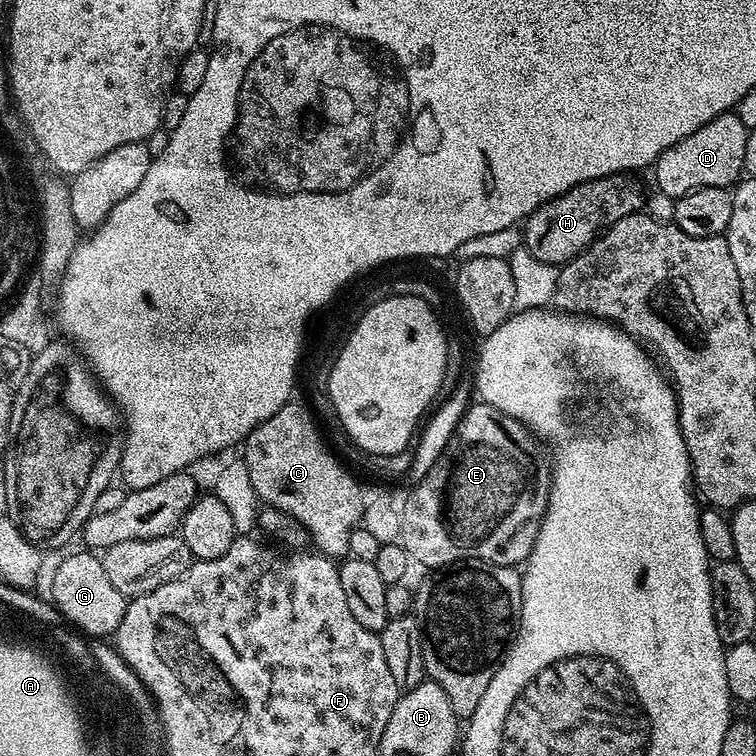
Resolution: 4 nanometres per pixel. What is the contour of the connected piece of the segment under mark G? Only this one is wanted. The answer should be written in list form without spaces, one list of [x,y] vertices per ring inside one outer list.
[[[91,551],[76,552],[68,556],[56,568],[52,576],[51,603],[57,613],[69,620],[73,629],[88,638],[108,638],[122,622],[126,598],[110,582],[104,569],[104,561]]]

